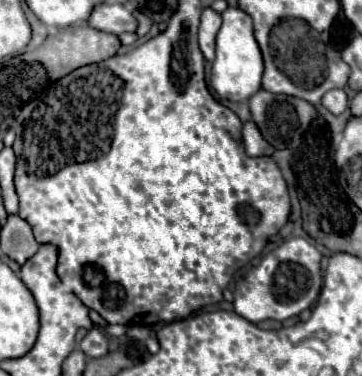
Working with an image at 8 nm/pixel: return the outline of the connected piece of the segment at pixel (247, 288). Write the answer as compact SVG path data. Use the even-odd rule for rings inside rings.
M300 236L288 238L276 250L266 254L262 262L252 268L234 290L234 310L246 320L258 324L262 320L286 320L306 310L320 294L322 288L322 254L320 250Z

